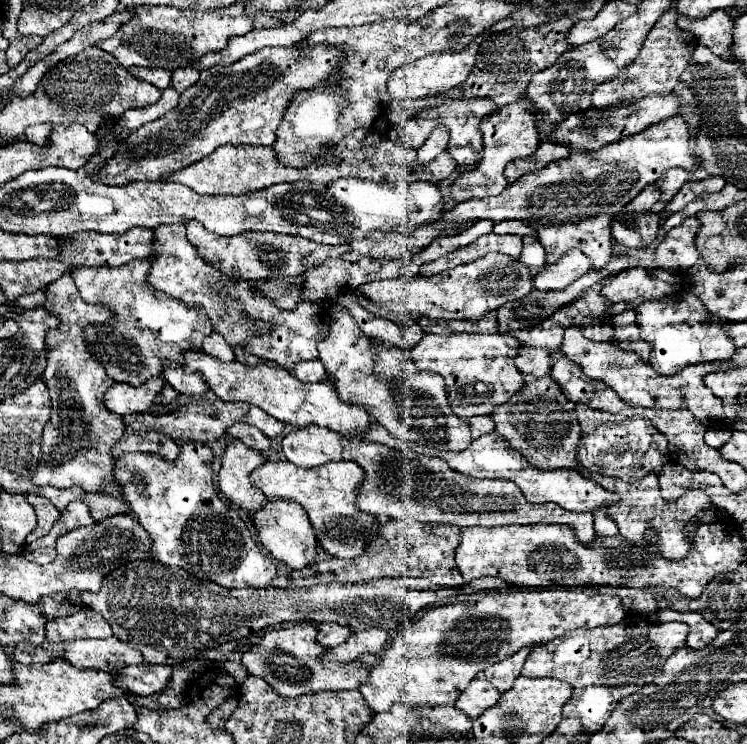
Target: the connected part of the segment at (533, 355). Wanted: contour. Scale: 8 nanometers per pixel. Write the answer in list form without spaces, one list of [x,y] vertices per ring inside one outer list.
[[[523,346],[521,352],[517,354],[517,368],[523,374],[533,374],[533,376],[547,376],[551,372],[551,354],[543,348],[529,348]]]

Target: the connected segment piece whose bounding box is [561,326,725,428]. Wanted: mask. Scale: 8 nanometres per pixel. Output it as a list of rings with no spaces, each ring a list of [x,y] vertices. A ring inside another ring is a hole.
[[[567,326],[565,338],[561,344],[561,350],[565,356],[569,356],[573,362],[581,364],[583,372],[593,378],[601,380],[609,388],[617,392],[617,396],[631,404],[631,406],[645,406],[645,408],[667,408],[667,410],[679,410],[689,408],[695,417],[709,428],[718,428],[725,422],[723,412],[723,400],[717,398],[705,384],[703,378],[711,370],[709,364],[691,364],[677,372],[675,376],[661,376],[657,374],[649,364],[637,360],[633,352],[617,352],[617,348],[609,348],[607,342],[593,342],[583,336],[581,328]]]

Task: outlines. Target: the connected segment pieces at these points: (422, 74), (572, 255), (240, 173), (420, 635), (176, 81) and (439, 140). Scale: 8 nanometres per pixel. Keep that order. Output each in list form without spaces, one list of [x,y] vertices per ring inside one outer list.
[[[485,34],[475,36],[475,40],[469,42],[469,46],[463,50],[455,50],[455,52],[443,50],[439,54],[423,56],[421,60],[411,62],[409,66],[397,68],[389,76],[389,82],[387,82],[391,98],[393,100],[413,100],[413,98],[423,98],[423,96],[433,96],[433,94],[445,94],[447,90],[463,84],[475,64],[475,56],[477,56],[477,48],[479,48],[481,40],[485,40]]]
[[[571,250],[563,256],[563,260],[557,260],[551,266],[545,266],[537,276],[535,276],[535,288],[537,290],[565,290],[569,284],[579,280],[589,272],[591,264],[589,258],[583,256],[583,252]]]
[[[221,146],[213,154],[193,162],[191,166],[173,172],[169,180],[181,182],[193,188],[197,194],[245,194],[257,188],[273,186],[279,182],[333,182],[337,178],[337,168],[289,168],[273,160],[269,146]]]
[[[557,588],[557,590],[533,590],[533,592],[513,590],[513,592],[499,592],[499,594],[485,594],[467,602],[437,606],[427,610],[415,624],[405,628],[393,640],[393,644],[381,656],[381,664],[371,668],[371,676],[359,688],[359,692],[365,696],[371,716],[389,712],[389,708],[397,702],[409,704],[415,708],[455,704],[457,696],[467,688],[467,684],[479,672],[519,652],[519,648],[527,644],[549,642],[577,628],[593,630],[603,624],[617,624],[623,618],[625,618],[625,610],[621,608],[621,602],[617,600],[617,596],[599,596],[599,594],[585,592],[581,588],[565,588],[565,590]]]
[[[187,66],[187,68],[177,68],[173,70],[173,78],[171,78],[171,86],[177,88],[177,92],[187,90],[189,86],[193,86],[199,80],[199,70]]]
[[[435,126],[431,136],[419,148],[414,149],[417,154],[417,164],[425,166],[431,160],[435,160],[441,152],[445,152],[447,144],[449,144],[449,130],[443,128],[443,126]]]

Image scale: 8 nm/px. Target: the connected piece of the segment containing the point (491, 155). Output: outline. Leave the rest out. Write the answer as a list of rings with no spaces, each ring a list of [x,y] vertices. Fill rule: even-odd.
[[[527,98],[501,106],[497,112],[493,112],[493,116],[489,116],[489,120],[481,122],[481,132],[483,132],[483,158],[501,162],[503,168],[511,160],[531,156],[539,144],[539,132],[533,120],[533,104]]]

